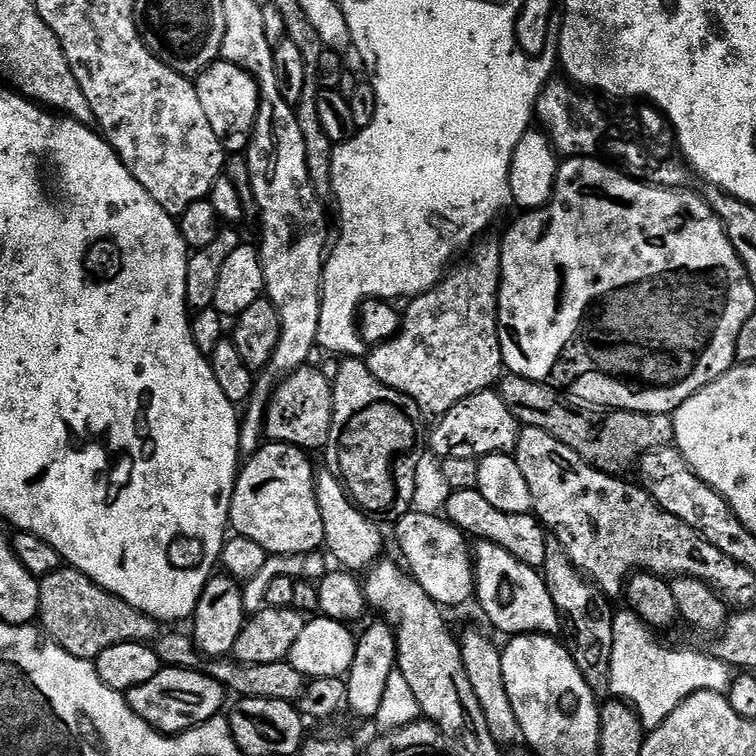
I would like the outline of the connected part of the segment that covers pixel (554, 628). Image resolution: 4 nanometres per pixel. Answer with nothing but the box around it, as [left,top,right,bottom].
[473,541,561,637]

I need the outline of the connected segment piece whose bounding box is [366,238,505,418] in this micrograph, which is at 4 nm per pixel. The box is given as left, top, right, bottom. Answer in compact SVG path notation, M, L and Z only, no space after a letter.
M481 239L467 253L468 260L461 259L430 291L411 297L407 301L408 309L403 309L399 332L383 344L375 345L366 356L370 374L374 374L378 382L390 386L390 390L398 390L409 396L413 405L417 409L420 407L431 418L443 416L451 408L458 406L458 402L470 398L476 392L491 389L505 371L500 345L500 324L496 321L501 241L488 239Z

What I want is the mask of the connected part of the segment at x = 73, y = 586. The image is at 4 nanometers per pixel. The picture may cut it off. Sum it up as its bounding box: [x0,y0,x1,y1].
[39,566,158,661]

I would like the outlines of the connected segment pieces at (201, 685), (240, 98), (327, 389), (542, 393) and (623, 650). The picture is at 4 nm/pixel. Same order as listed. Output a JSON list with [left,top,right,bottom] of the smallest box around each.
[[126,666,224,734],[194,58,260,153],[264,366,333,450],[498,374,676,474],[610,610,734,729]]

